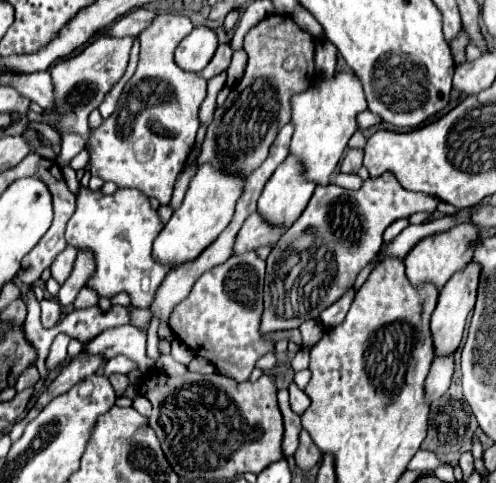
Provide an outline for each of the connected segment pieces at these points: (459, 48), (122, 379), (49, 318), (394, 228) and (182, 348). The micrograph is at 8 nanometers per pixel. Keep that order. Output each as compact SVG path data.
M464 28L460 30L460 36L456 40L452 40L452 54L454 54L454 62L462 64L466 62L466 46L468 46L468 36L464 36Z
M112 374L109 380L115 390L116 397L123 396L126 388L130 385L130 381L126 375L123 374Z
M42 300L42 326L52 328L60 320L60 304L56 300Z
M404 218L404 220L398 220L398 222L394 222L394 224L390 224L388 226L388 230L384 232L384 244L390 244L406 226L408 226L410 222L408 222L408 218Z
M177 338L171 342L171 355L176 361L185 365L188 365L195 357L192 350Z

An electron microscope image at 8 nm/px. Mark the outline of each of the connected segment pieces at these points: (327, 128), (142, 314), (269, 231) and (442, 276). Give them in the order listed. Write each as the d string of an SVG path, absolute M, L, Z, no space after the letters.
M336 72L336 76L318 80L308 90L292 98L292 124L296 130L292 136L290 154L298 156L308 180L320 186L330 182L330 176L336 170L348 140L358 130L356 116L366 108L362 84L352 72Z
M130 306L130 314L132 314L132 324L134 326L148 330L148 324L150 324L150 312L148 310L140 310L140 308Z
M258 212L250 214L236 236L234 254L244 254L256 250L258 246L274 246L282 236L282 228L268 224Z
M464 222L464 224L456 224L446 232L440 234L432 234L422 238L404 258L406 262L406 276L412 284L424 284L424 282L432 282L436 288L442 288L448 278L458 272L460 268L464 268L464 264L468 264L472 260L472 248L480 242L480 230L472 224L472 222Z

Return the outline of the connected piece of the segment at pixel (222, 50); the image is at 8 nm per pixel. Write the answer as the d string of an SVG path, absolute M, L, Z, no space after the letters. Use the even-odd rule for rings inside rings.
M220 44L214 58L210 60L210 64L200 72L206 80L218 76L220 72L226 72L226 68L230 66L230 58L232 58L232 48L228 44Z

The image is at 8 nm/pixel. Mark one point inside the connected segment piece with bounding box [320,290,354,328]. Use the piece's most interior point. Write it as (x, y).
(333, 315)

